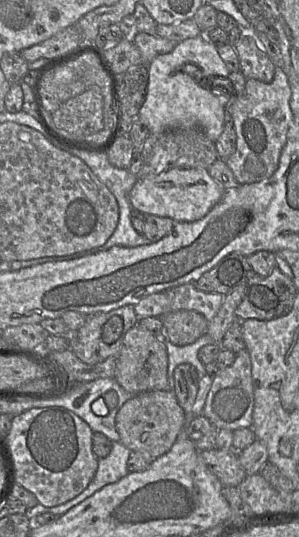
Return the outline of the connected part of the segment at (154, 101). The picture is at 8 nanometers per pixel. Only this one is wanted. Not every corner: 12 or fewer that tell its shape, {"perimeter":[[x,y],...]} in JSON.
{"perimeter":[[205,34],[155,57],[138,118],[216,142],[236,91]]}

